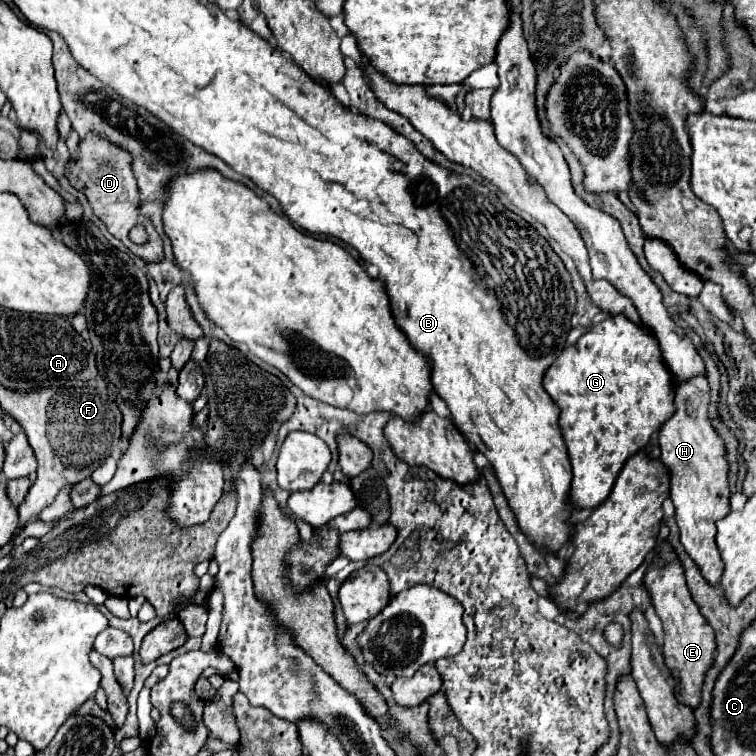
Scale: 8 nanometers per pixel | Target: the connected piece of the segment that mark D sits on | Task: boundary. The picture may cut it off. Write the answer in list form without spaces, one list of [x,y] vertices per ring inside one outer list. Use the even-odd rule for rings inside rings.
[[[88,134],[80,144],[78,144],[78,152],[76,154],[70,154],[68,158],[68,164],[66,164],[66,178],[70,180],[70,184],[80,190],[94,214],[106,224],[108,232],[112,236],[116,236],[118,240],[122,240],[128,250],[132,254],[136,254],[138,258],[146,260],[146,262],[160,262],[164,260],[164,244],[162,244],[162,238],[160,234],[154,230],[150,218],[146,218],[142,212],[140,212],[140,194],[138,194],[138,186],[136,186],[136,178],[132,174],[132,156],[128,156],[120,146],[108,142],[106,138],[98,136],[98,134]],[[134,224],[146,224],[146,230],[150,234],[150,242],[144,244],[144,246],[136,246],[130,242],[128,238],[128,232],[130,228],[134,228]]]

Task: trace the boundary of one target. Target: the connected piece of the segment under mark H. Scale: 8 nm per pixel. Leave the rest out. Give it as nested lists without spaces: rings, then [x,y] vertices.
[[[692,380],[692,384],[676,384],[676,414],[660,428],[658,444],[662,450],[660,460],[672,474],[670,498],[676,508],[676,522],[680,528],[680,542],[688,556],[696,562],[700,574],[710,586],[718,586],[724,562],[720,558],[714,534],[714,522],[730,512],[730,486],[728,486],[728,460],[726,444],[714,430],[708,418],[710,386],[708,380]]]

